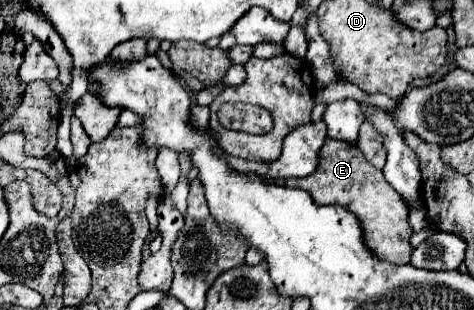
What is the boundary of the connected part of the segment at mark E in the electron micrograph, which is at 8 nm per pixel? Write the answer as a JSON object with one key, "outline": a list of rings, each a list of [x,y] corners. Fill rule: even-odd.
{"outline":[[[326,139],[322,151],[320,151],[320,165],[314,175],[308,175],[304,179],[286,179],[284,185],[304,189],[312,195],[314,203],[318,205],[330,205],[338,203],[346,209],[350,209],[364,229],[366,245],[380,257],[390,263],[410,263],[412,255],[412,227],[408,223],[410,207],[404,203],[404,199],[386,183],[380,169],[374,169],[358,151],[354,143],[346,143],[340,139]]]}

